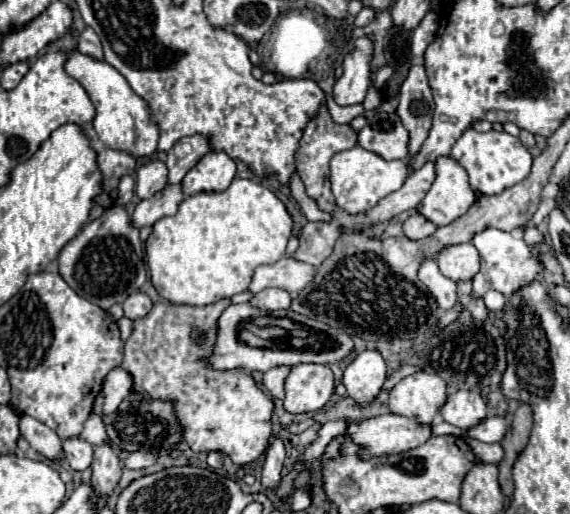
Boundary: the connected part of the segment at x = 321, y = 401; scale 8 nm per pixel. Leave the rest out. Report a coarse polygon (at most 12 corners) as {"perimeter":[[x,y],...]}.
{"perimeter":[[295,365],[285,381],[289,413],[319,411],[333,395],[327,365]]}

